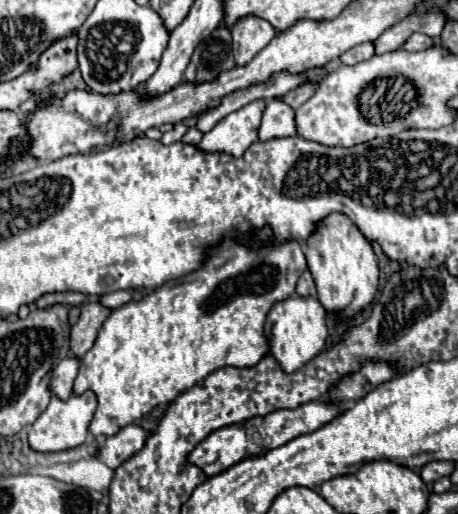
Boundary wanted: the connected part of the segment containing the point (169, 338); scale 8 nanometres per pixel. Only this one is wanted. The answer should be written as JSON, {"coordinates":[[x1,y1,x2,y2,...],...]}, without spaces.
{"coordinates":[[225,240,211,250,209,258,199,270,179,280,171,280,143,300,129,302,111,312,99,330,95,346,83,356,73,386,73,394,83,394,87,390,97,394,99,406,89,424,89,432,95,438,113,436,123,426,135,424,153,412,159,404,171,404,181,392,203,384,205,378,219,368,251,368,269,352,263,336,267,312,273,308,273,304,295,294,295,282,307,270,305,254,299,242,287,242,271,248,273,250,261,244,245,248]]}

